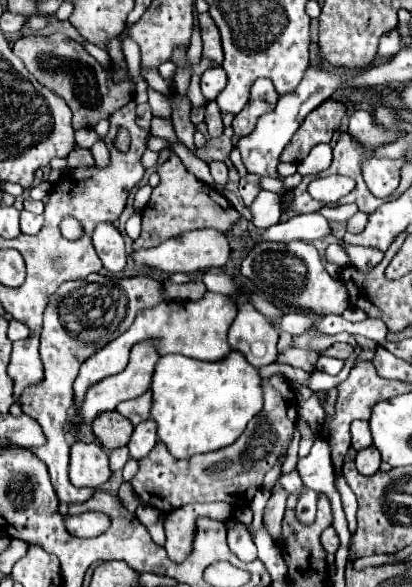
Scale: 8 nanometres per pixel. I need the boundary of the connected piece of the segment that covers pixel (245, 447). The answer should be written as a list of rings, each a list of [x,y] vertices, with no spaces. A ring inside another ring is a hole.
[[[276,373],[272,377],[262,379],[262,395],[264,395],[264,407],[262,411],[248,423],[244,433],[232,443],[230,447],[218,449],[214,453],[194,455],[190,459],[176,459],[168,453],[168,449],[162,443],[156,443],[154,449],[138,461],[140,469],[130,481],[136,495],[140,497],[142,505],[150,505],[160,509],[162,513],[170,513],[186,503],[210,503],[210,501],[228,501],[234,507],[246,505],[252,501],[254,491],[260,489],[262,477],[276,465],[284,463],[288,457],[288,451],[284,451],[284,443],[292,443],[294,439],[294,425],[298,419],[296,411],[296,391],[292,389],[286,375]],[[218,461],[232,461],[232,465],[218,473],[208,475],[206,469]]]

